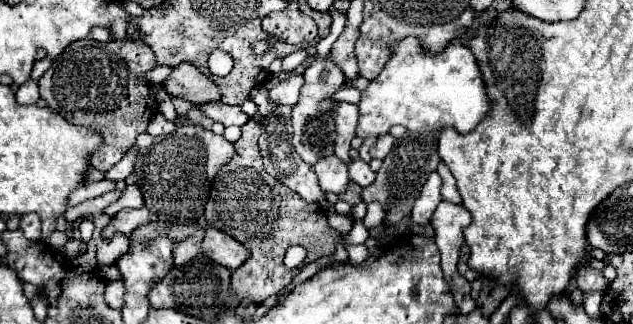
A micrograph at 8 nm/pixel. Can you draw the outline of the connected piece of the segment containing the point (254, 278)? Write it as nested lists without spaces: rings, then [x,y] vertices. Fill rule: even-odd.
[[[256,120],[242,126],[242,136],[234,144],[236,154],[218,170],[204,212],[208,226],[228,232],[250,250],[246,264],[232,272],[232,290],[238,294],[238,298],[246,298],[256,304],[264,302],[272,294],[278,294],[302,270],[302,266],[292,270],[284,266],[282,260],[290,246],[304,246],[308,252],[306,260],[314,262],[322,256],[330,256],[340,236],[338,232],[330,230],[326,214],[318,204],[304,202],[298,194],[290,192],[290,188],[266,172],[258,152],[258,136],[260,124]]]

